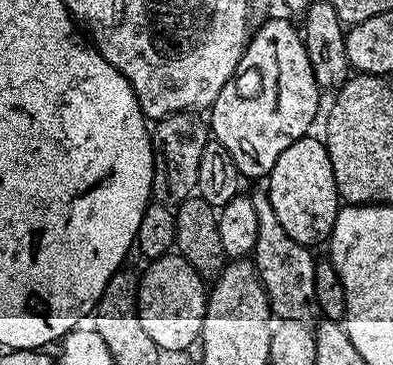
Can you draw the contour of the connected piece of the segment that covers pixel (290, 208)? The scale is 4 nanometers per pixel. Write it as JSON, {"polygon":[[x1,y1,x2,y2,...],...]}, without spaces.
{"polygon":[[309,134,286,146,286,150,278,154,274,170,266,177,266,193,283,229,294,242,307,246,323,245,327,241,342,207,328,147,323,139,316,137,315,140,314,136]]}

